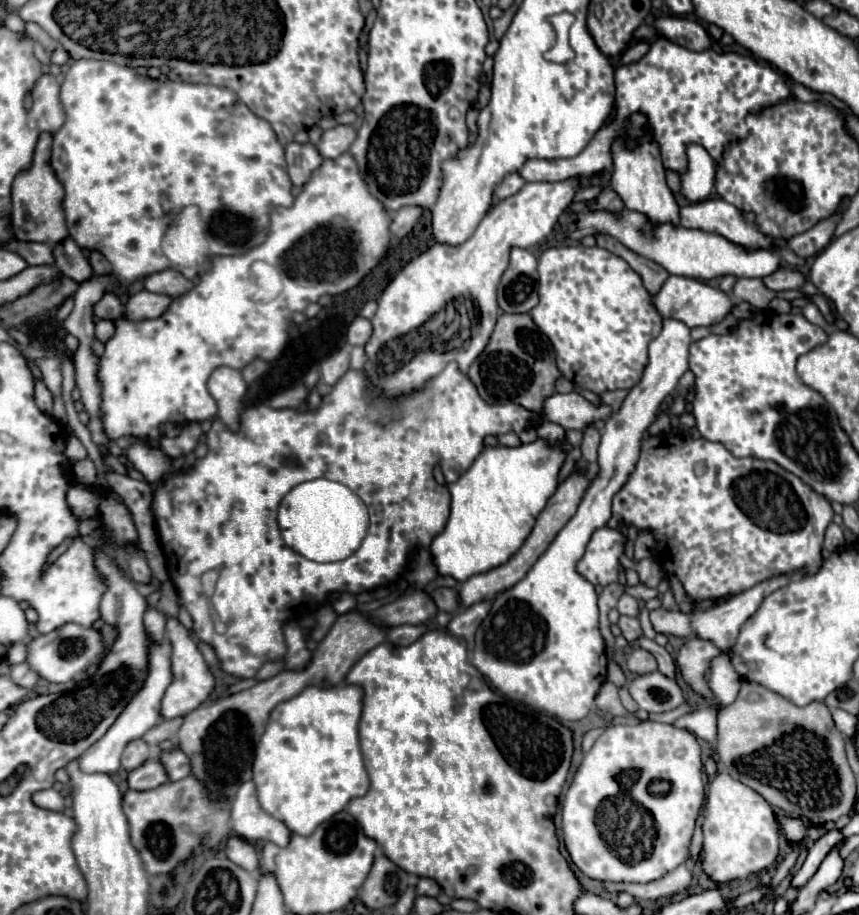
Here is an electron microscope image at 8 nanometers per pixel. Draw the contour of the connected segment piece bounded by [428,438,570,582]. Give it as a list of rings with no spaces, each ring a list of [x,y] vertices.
[[[540,438],[518,448],[484,448],[460,480],[450,486],[452,514],[428,548],[438,574],[466,582],[470,576],[508,562],[524,544],[538,514],[558,488],[558,470],[568,448],[568,444],[550,448]]]

